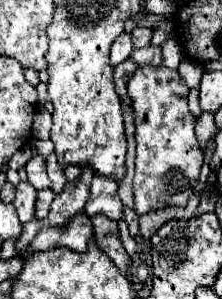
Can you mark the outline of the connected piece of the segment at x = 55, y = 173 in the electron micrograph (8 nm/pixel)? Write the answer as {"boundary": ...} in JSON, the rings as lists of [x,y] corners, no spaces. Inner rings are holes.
{"boundary":[[[46,161],[46,169],[48,169],[50,181],[54,183],[54,185],[52,185],[52,191],[54,191],[54,193],[60,193],[60,191],[64,189],[64,185],[68,183],[68,179],[66,179],[66,175],[64,175],[64,169],[60,167],[58,161]]]}

